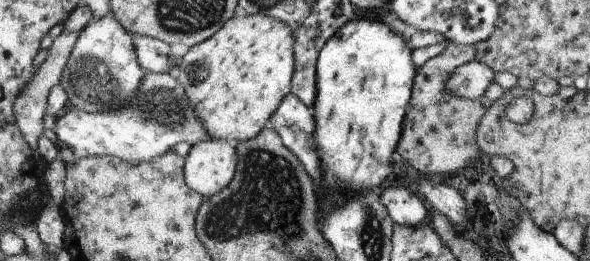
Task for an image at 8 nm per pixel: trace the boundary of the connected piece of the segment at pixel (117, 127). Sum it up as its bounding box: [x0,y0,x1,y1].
[53,73,211,166]

